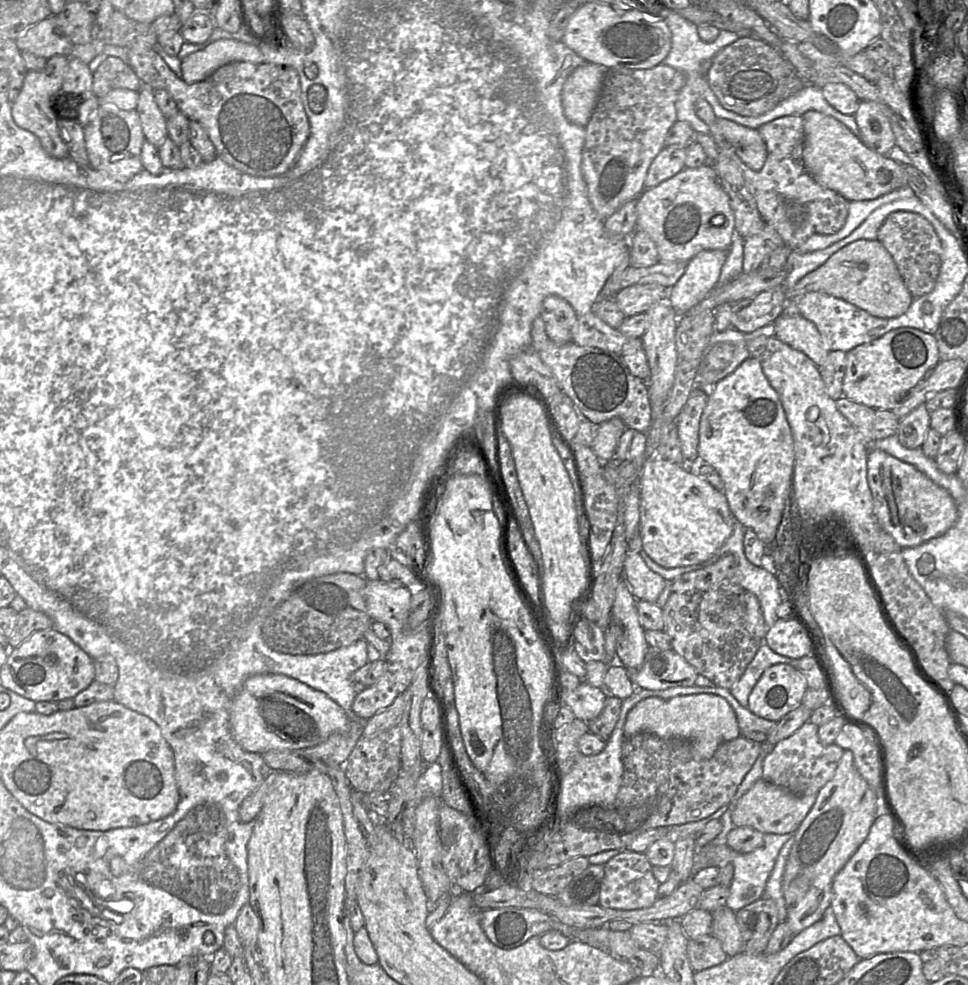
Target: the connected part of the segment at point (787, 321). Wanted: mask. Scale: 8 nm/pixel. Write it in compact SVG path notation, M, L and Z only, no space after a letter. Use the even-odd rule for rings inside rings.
M801 315L779 316L770 326L770 333L795 350L803 352L816 366L821 366L828 350L815 325Z

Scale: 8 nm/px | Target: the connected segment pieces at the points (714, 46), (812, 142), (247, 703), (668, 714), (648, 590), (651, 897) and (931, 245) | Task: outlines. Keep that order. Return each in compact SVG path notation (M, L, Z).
M676 12L669 15L665 22L672 34L672 44L662 64L682 72L685 78L692 72L697 75L703 61L713 59L723 48L739 39L734 32L720 30L715 41L704 42L699 37L698 26Z
M813 110L804 113L802 119L803 163L806 171L820 185L835 191L850 202L873 200L907 185L903 164L866 147L840 121Z
M284 675L249 677L232 700L229 727L235 742L259 755L269 751L302 751L316 747L334 733L348 731L350 719L327 695Z
M714 694L684 695L670 699L653 696L640 701L626 717L623 736L628 739L641 732L690 742L696 760L710 759L722 743L741 735L734 710L724 698Z
M626 552L623 562L623 578L636 600L650 603L656 603L666 586L666 580L653 572L637 552Z
M623 850L604 864L598 905L608 909L635 910L651 906L658 898L660 883L654 877L653 866L643 853Z
M893 212L879 228L877 241L891 254L912 298L918 298L933 290L942 263L942 247L928 220L913 212Z

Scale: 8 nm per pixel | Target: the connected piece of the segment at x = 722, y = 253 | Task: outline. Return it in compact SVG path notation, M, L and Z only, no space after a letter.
M704 250L688 261L686 271L668 290L667 302L682 316L717 285L728 250Z

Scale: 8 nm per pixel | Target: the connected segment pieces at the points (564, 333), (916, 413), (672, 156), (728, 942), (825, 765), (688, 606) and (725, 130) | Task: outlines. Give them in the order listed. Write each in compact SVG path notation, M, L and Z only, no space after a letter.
M557 295L547 296L543 300L540 316L549 340L557 344L572 342L577 314L565 299Z
M921 404L900 420L896 434L903 447L915 449L922 446L929 428L930 413Z
M687 144L665 146L652 161L645 181L646 189L655 187L685 168Z
M722 906L711 912L713 917L711 935L716 937L728 957L743 952L744 944L736 914L727 906Z
M808 721L793 735L773 746L764 759L762 779L798 796L818 794L833 778L843 754L844 749L836 743L823 745L818 737L818 727Z
M728 554L706 568L685 573L672 582L670 596L662 608L664 632L670 637L672 650L692 665L698 674L711 680L716 687L731 689L740 679L764 641L754 639L746 628L745 590L732 583L735 556Z
M716 118L714 124L733 144L737 155L744 164L754 171L762 169L767 158L767 147L757 129L745 127L723 118Z

